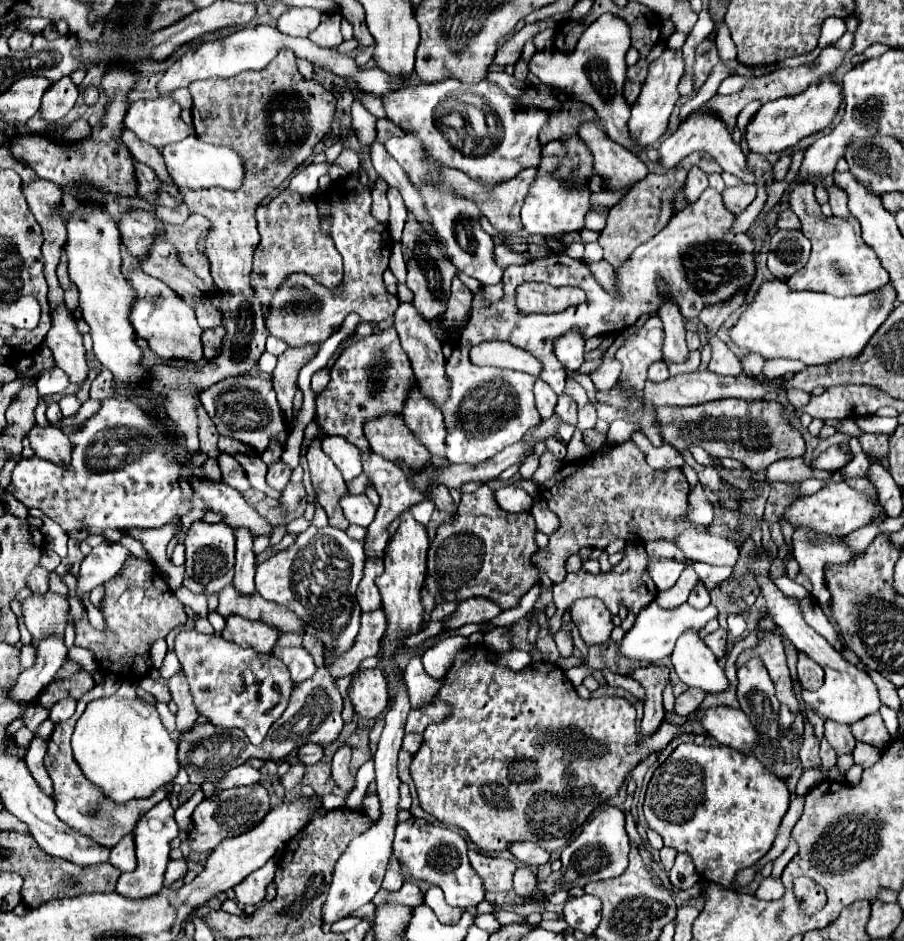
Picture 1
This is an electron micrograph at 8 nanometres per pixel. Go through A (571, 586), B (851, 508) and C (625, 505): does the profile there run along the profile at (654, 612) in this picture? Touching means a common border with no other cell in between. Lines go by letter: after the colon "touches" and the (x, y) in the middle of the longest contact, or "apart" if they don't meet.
A: touches (645, 607)
B: apart
C: apart

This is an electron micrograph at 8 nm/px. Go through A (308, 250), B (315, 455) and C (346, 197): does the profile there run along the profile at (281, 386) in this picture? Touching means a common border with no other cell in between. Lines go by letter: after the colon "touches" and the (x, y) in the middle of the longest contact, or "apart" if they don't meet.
A: apart
B: apart
C: touches (304, 345)

